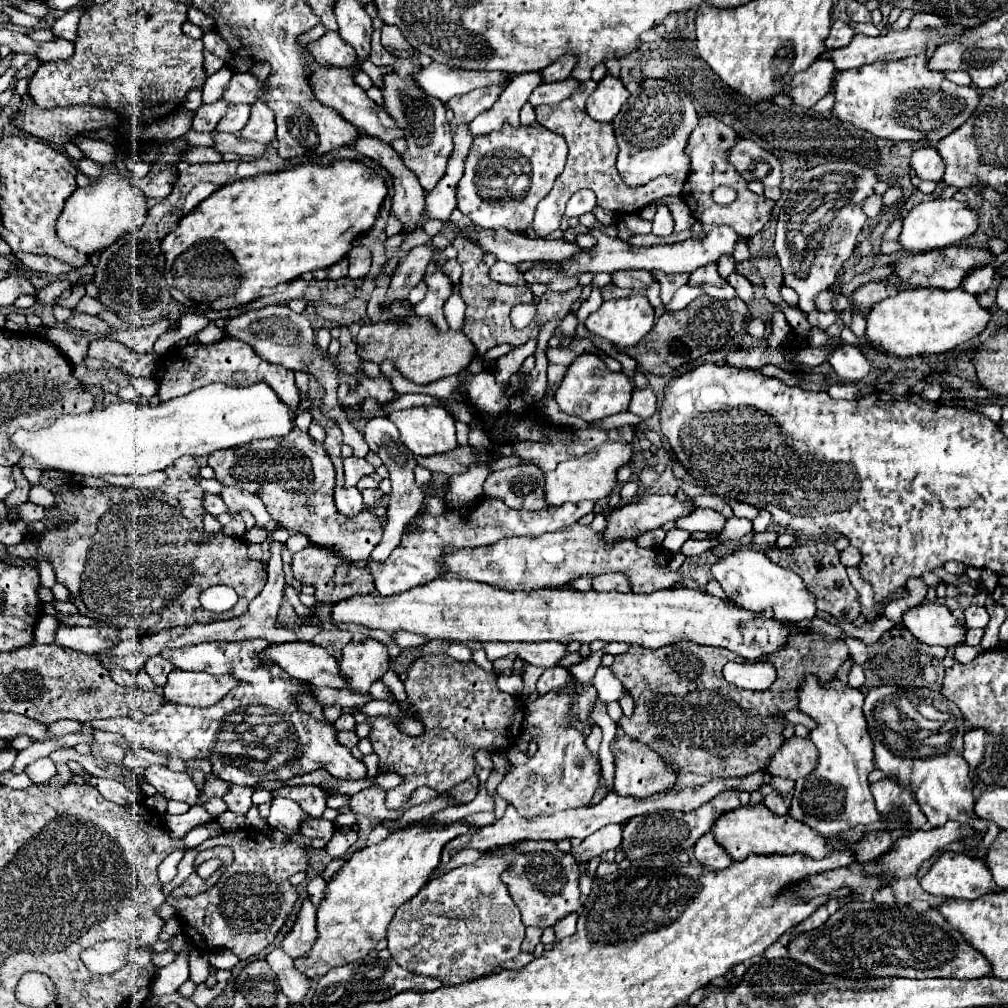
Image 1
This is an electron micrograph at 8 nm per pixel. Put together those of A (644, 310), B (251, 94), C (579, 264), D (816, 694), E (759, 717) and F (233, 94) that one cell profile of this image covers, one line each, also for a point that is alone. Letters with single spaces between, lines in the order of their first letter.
A
B F
C
D
E

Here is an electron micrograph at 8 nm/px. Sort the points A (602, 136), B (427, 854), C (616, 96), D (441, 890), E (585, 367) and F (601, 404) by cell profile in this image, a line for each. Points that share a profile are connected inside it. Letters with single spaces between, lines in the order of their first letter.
A
B
C
D
E F

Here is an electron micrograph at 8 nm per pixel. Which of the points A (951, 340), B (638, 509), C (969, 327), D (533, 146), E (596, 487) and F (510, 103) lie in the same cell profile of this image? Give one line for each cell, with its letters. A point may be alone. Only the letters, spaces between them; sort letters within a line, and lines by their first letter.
A C
B
D
E
F

